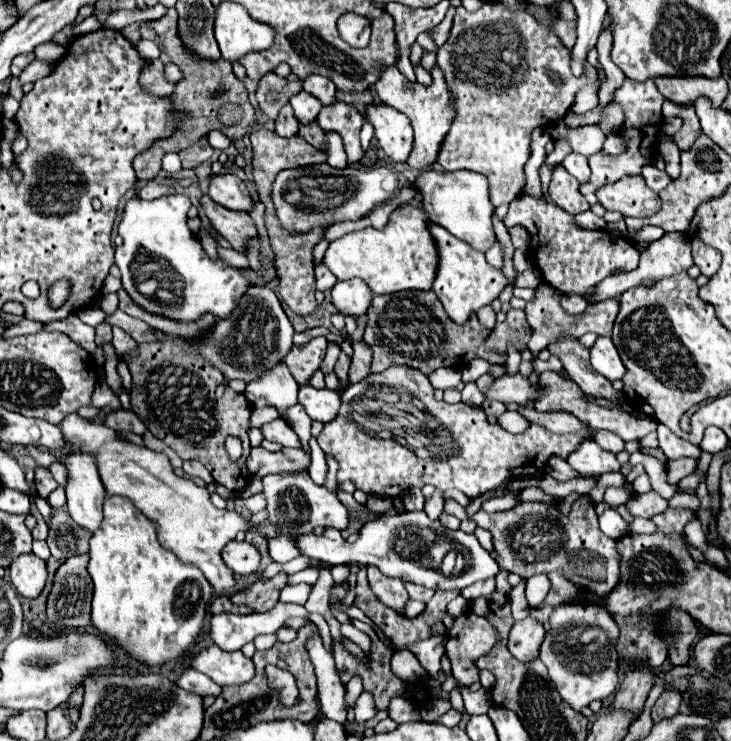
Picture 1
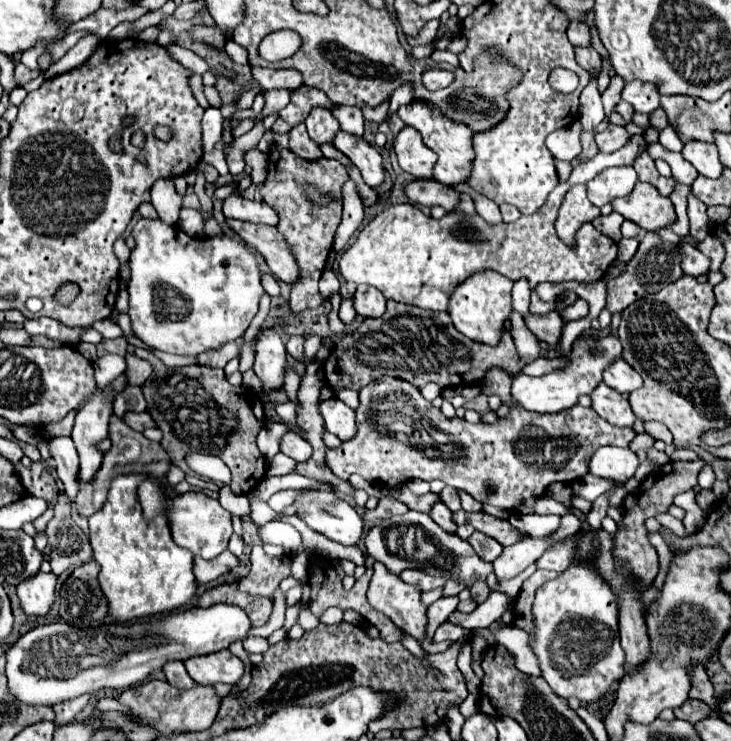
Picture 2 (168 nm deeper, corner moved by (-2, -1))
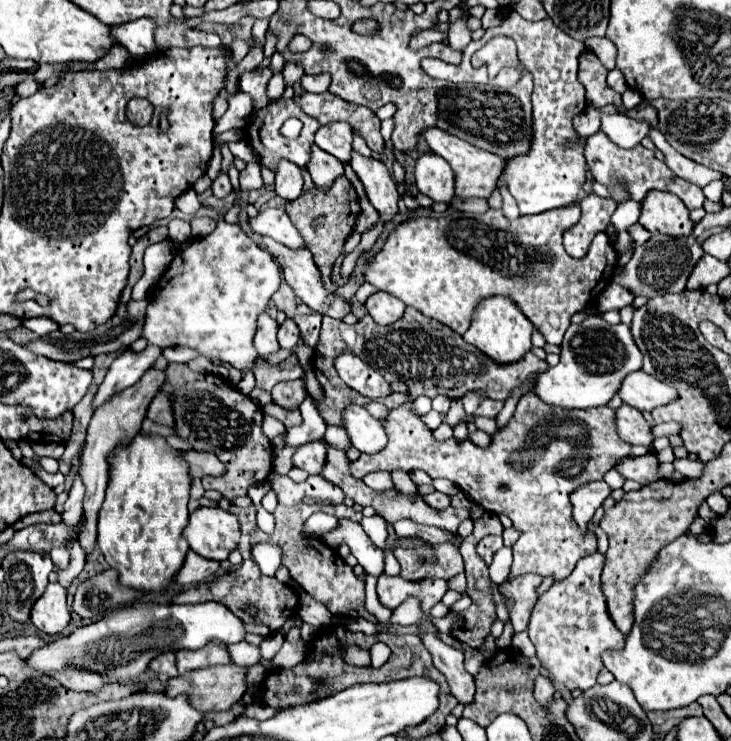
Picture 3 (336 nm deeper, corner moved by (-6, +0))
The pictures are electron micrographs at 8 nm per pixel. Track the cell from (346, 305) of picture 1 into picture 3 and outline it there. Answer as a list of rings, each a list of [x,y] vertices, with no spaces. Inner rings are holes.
[[[375,292],[375,294],[371,294],[367,298],[365,308],[367,308],[367,312],[373,316],[373,320],[377,324],[387,326],[387,324],[393,324],[395,320],[399,320],[403,316],[405,304],[401,304],[401,300],[391,296],[391,294]]]

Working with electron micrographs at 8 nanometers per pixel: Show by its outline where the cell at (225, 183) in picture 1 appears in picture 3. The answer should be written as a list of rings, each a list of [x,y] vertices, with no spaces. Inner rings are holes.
[[[267,208],[261,210],[255,218],[247,218],[247,224],[253,232],[271,236],[273,240],[279,240],[281,244],[287,244],[289,248],[303,248],[303,238],[291,224],[289,216],[281,208]]]

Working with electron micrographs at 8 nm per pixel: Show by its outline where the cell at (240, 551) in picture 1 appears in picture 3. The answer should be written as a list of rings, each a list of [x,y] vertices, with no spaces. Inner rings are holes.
[[[189,552],[185,558],[183,568],[179,570],[179,574],[175,576],[177,584],[197,584],[197,582],[207,582],[215,576],[215,572],[219,570],[219,562],[215,560],[207,560],[195,552]]]

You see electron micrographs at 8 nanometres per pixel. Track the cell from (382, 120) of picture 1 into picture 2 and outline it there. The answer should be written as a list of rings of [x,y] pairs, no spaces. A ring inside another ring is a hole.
[[[405,127],[393,141],[399,165],[415,179],[433,179],[437,155],[425,147],[421,135],[413,127]]]

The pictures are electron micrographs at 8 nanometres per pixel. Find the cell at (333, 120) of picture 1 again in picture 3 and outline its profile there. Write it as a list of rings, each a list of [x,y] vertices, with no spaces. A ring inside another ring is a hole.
[[[355,150],[351,156],[351,166],[357,172],[359,180],[363,182],[371,204],[379,210],[379,214],[383,216],[385,222],[391,220],[393,214],[397,212],[399,192],[397,192],[397,186],[391,178],[387,166],[381,160],[361,156]]]

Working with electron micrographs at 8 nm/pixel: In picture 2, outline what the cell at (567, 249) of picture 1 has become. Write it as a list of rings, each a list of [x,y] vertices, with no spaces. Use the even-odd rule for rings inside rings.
[[[633,135],[631,145],[613,153],[597,153],[593,159],[577,165],[565,183],[559,183],[547,197],[547,203],[533,215],[523,215],[515,223],[491,225],[479,215],[465,217],[459,211],[447,213],[443,219],[427,217],[411,203],[389,205],[377,219],[373,219],[357,237],[357,241],[341,255],[339,273],[345,281],[367,283],[385,293],[387,299],[415,305],[429,311],[447,311],[453,289],[481,271],[497,271],[511,281],[527,279],[531,289],[529,311],[533,315],[547,315],[557,311],[557,303],[545,303],[535,293],[539,283],[577,281],[591,283],[605,277],[607,269],[617,257],[617,243],[599,233],[591,223],[585,223],[577,233],[577,247],[569,249],[555,231],[557,211],[565,193],[577,185],[587,183],[597,173],[613,165],[633,165],[635,157],[645,149],[641,135]]]

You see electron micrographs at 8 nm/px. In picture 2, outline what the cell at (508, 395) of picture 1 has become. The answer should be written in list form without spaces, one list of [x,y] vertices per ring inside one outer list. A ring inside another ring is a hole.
[[[579,335],[573,341],[573,347],[569,351],[569,361],[563,369],[551,371],[547,375],[541,377],[525,377],[523,373],[519,373],[513,379],[513,387],[511,387],[511,395],[529,411],[535,413],[559,413],[565,409],[571,409],[573,405],[577,405],[581,395],[591,395],[595,391],[595,387],[603,381],[603,371],[617,361],[617,357],[621,357],[621,341],[617,335],[605,335],[603,339],[595,339],[595,335]]]

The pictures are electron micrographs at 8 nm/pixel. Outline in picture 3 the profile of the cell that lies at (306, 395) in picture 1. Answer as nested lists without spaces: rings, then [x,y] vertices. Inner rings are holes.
[[[349,404],[343,410],[343,428],[351,444],[365,454],[375,454],[387,444],[385,430],[377,418],[373,418],[363,406]]]

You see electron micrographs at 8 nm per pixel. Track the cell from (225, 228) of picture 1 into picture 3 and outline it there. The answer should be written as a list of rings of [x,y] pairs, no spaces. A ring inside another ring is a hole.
[[[261,236],[261,244],[263,244],[263,248],[265,248],[269,254],[275,256],[275,260],[279,262],[279,266],[283,268],[283,276],[285,276],[287,284],[293,288],[293,292],[295,292],[309,308],[313,308],[315,312],[319,312],[319,314],[323,314],[323,316],[337,318],[337,320],[341,320],[345,314],[349,314],[349,302],[345,302],[341,296],[335,296],[335,294],[331,294],[331,292],[327,292],[327,290],[323,288],[323,284],[321,284],[321,274],[319,274],[315,262],[313,262],[309,250],[305,250],[305,248],[289,248],[289,246],[285,246],[285,244],[277,242],[277,240],[271,240],[271,238],[267,238],[267,236]]]

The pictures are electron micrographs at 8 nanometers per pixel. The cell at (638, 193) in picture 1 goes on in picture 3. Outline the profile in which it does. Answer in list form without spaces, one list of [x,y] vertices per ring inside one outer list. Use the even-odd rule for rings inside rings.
[[[653,190],[641,202],[639,224],[651,234],[669,234],[669,236],[689,236],[693,222],[689,218],[687,206],[673,194]]]

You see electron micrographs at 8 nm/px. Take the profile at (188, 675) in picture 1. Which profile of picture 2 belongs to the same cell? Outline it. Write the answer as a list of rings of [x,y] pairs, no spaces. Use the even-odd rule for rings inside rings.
[[[169,661],[163,667],[163,673],[167,677],[167,681],[177,687],[177,689],[193,689],[193,685],[197,685],[187,673],[185,673],[185,665],[181,661]]]

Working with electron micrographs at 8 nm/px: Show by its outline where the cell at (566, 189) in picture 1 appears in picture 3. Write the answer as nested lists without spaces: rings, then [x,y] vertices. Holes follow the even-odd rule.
[[[587,194],[581,200],[581,218],[579,222],[569,228],[563,236],[563,246],[569,256],[583,258],[589,250],[591,240],[597,232],[603,232],[609,224],[611,214],[615,212],[617,204],[609,198],[601,198],[597,194]]]

